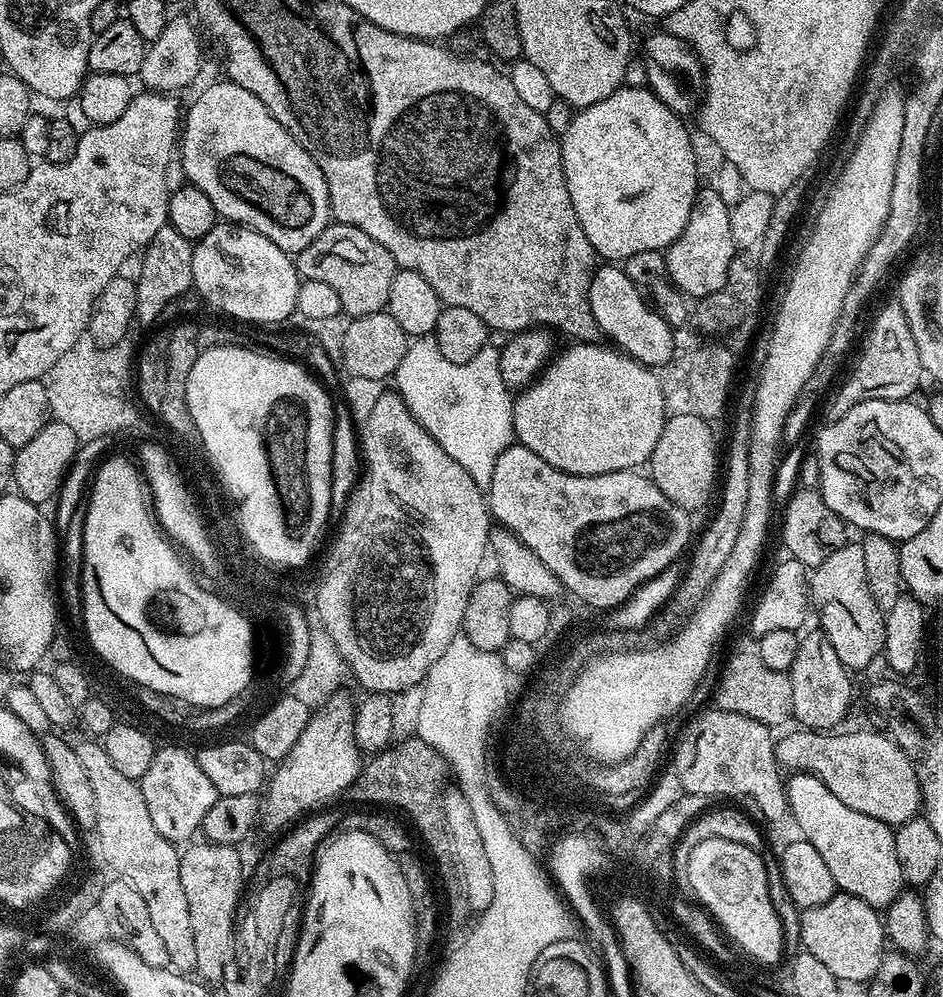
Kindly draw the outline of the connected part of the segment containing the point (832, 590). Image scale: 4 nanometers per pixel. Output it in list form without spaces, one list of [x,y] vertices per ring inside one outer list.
[[[845,543],[814,569],[810,576],[810,596],[814,601],[815,615],[816,612],[820,615],[819,627],[824,636],[830,638],[830,646],[834,646],[834,654],[838,654],[845,668],[864,668],[875,656],[883,653],[885,613],[881,612],[874,598],[870,598],[859,543]]]

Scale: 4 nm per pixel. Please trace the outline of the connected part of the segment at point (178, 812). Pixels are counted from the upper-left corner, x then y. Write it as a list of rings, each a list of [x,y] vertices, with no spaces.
[[[157,747],[150,770],[146,770],[138,783],[154,826],[164,838],[173,842],[191,841],[195,837],[192,835],[203,829],[206,814],[218,795],[214,782],[202,774],[202,766],[198,766],[195,755],[184,748]]]

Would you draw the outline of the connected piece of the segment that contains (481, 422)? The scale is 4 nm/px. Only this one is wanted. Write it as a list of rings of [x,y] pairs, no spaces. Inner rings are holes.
[[[431,335],[418,336],[409,343],[402,362],[395,370],[395,380],[395,391],[399,392],[400,397],[406,402],[410,414],[414,414],[419,424],[436,439],[438,446],[442,446],[442,450],[446,450],[446,454],[450,454],[450,458],[454,458],[454,462],[458,462],[458,466],[462,466],[462,470],[466,470],[466,474],[470,474],[470,478],[474,478],[476,484],[486,486],[494,472],[496,455],[514,440],[512,430],[514,396],[509,384],[502,378],[499,351],[485,346],[468,362],[459,364],[450,362],[442,356]]]

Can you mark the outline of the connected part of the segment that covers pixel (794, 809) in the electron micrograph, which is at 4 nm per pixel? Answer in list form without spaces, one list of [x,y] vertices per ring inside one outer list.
[[[797,771],[786,780],[788,811],[800,827],[799,835],[822,854],[837,889],[862,898],[872,908],[886,910],[905,887],[902,866],[895,850],[895,831],[867,814],[850,809],[834,798],[817,775]]]

